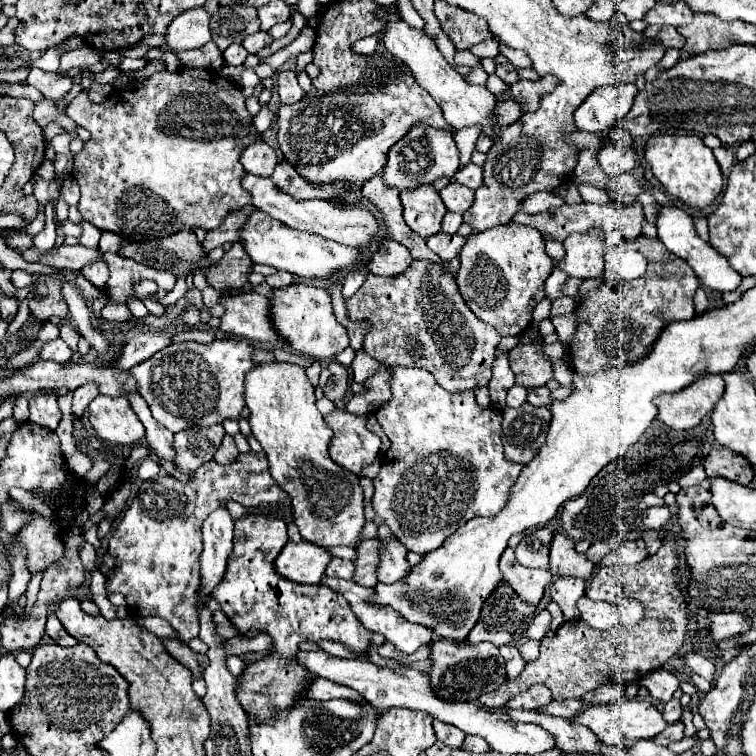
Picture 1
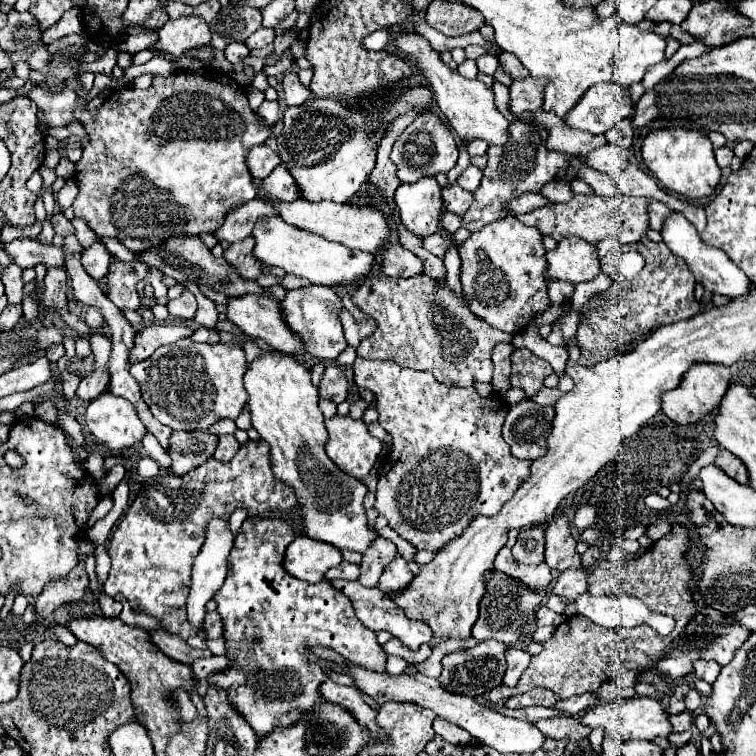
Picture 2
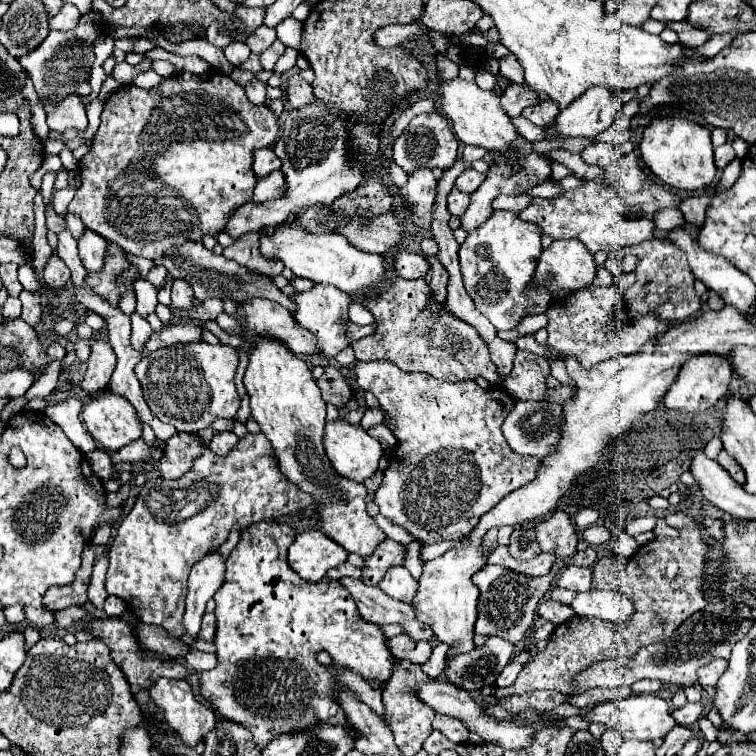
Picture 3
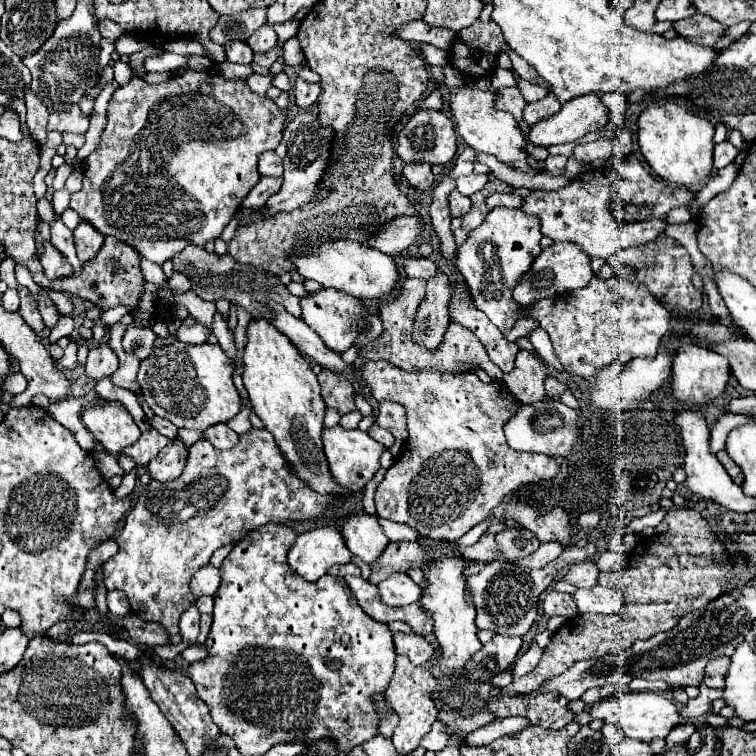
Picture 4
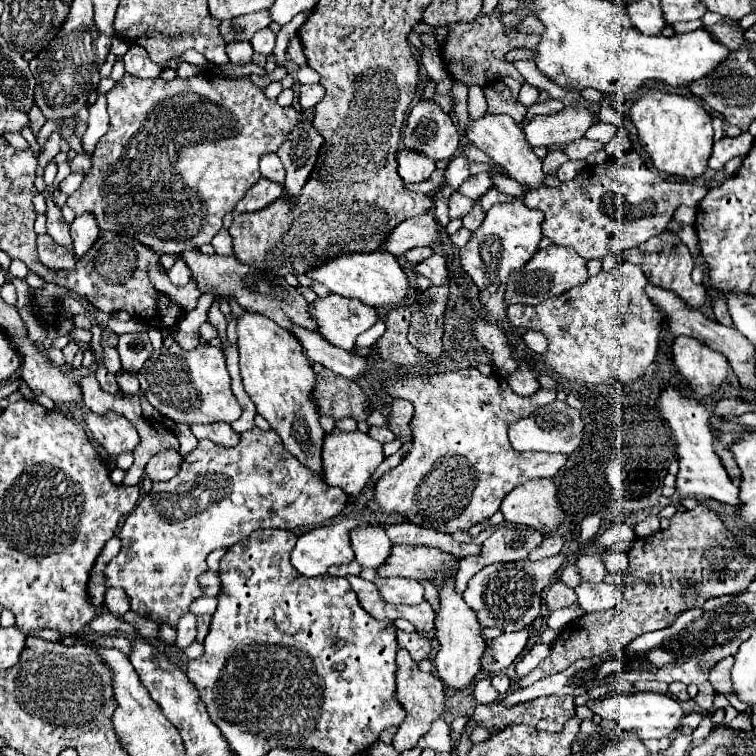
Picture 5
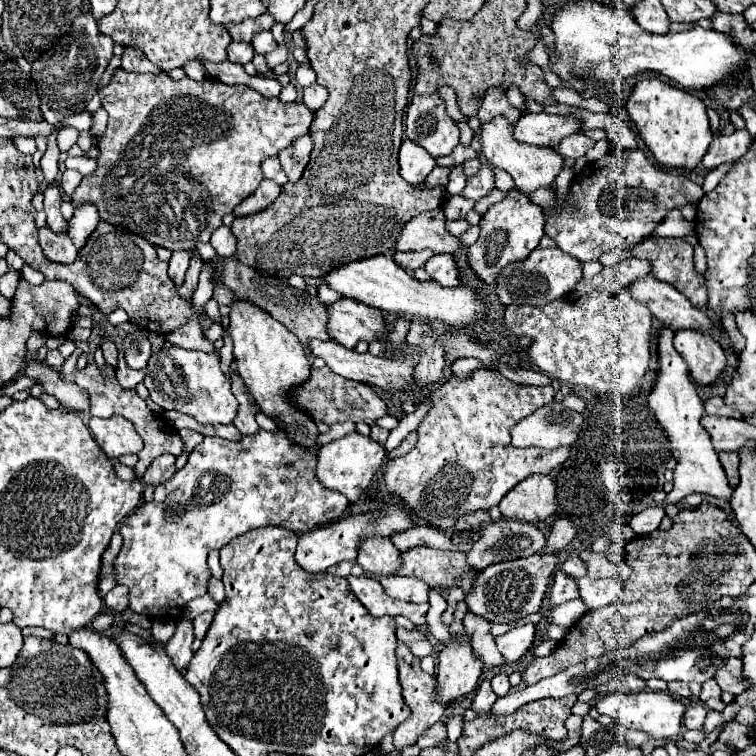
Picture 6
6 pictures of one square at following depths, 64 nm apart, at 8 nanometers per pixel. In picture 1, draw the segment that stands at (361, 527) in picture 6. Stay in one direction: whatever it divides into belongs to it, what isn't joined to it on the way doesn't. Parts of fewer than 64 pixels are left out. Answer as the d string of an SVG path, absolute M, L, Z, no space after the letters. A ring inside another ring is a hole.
M304 540L298 544L288 542L274 560L274 568L290 582L314 586L320 584L328 560L332 560L332 556L316 544L306 544Z

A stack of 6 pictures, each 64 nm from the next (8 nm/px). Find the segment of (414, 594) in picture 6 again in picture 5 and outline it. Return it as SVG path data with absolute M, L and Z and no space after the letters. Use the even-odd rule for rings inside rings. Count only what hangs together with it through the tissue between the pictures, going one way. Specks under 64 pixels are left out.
M362 567L360 576L374 582L380 596L388 604L420 604L424 602L424 588L410 578L382 578L375 569Z

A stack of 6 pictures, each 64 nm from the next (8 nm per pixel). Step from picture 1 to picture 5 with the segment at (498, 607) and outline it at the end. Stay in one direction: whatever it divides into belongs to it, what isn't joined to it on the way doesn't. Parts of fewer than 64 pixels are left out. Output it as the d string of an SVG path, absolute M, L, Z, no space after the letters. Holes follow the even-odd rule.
M558 554L548 560L518 560L518 562L502 562L490 564L480 574L474 574L468 580L468 588L464 590L464 602L472 606L478 614L478 622L484 628L500 628L502 632L516 632L528 628L536 616L540 614L540 592L550 584L552 576L566 564L568 554Z

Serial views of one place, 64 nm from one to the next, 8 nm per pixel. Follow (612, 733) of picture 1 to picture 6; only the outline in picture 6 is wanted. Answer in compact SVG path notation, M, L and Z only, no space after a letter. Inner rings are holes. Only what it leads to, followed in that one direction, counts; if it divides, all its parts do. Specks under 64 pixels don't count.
M642 690L634 694L606 694L594 702L594 708L600 714L610 716L624 728L642 730L652 738L668 738L668 740L682 734L682 718L686 710L686 706L668 692L652 692L652 690Z

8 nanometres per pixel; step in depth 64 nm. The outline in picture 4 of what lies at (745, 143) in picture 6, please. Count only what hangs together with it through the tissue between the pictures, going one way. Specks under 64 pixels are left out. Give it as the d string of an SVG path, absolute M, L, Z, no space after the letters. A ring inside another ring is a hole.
M726 140L726 142L722 142L722 144L716 144L716 148L714 148L714 168L724 168L724 166L728 166L730 162L734 162L734 158L738 156L738 150Z

